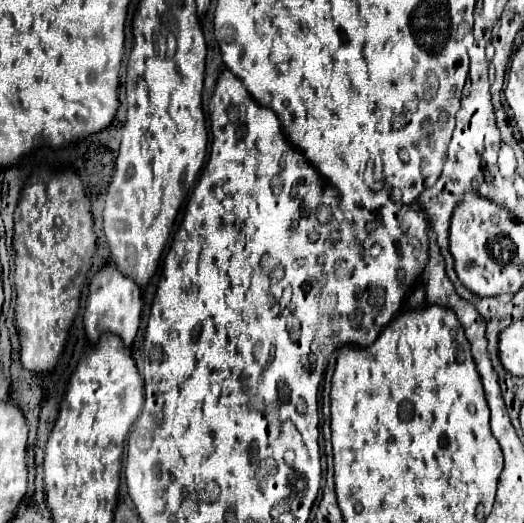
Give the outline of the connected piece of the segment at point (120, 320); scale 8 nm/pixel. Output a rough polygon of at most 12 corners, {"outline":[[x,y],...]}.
{"outline":[[104,266],[90,282],[84,328],[132,346],[142,314],[136,282]]}

